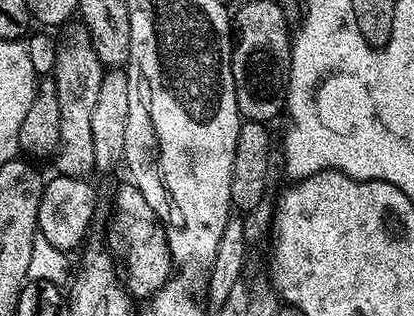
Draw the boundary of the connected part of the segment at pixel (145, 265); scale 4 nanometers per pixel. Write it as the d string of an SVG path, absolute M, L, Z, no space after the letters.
M125 183L116 193L116 237L124 244L122 273L128 292L136 299L152 297L173 276L174 266L168 256L164 224L158 219L154 207L146 203L146 195L131 183Z

